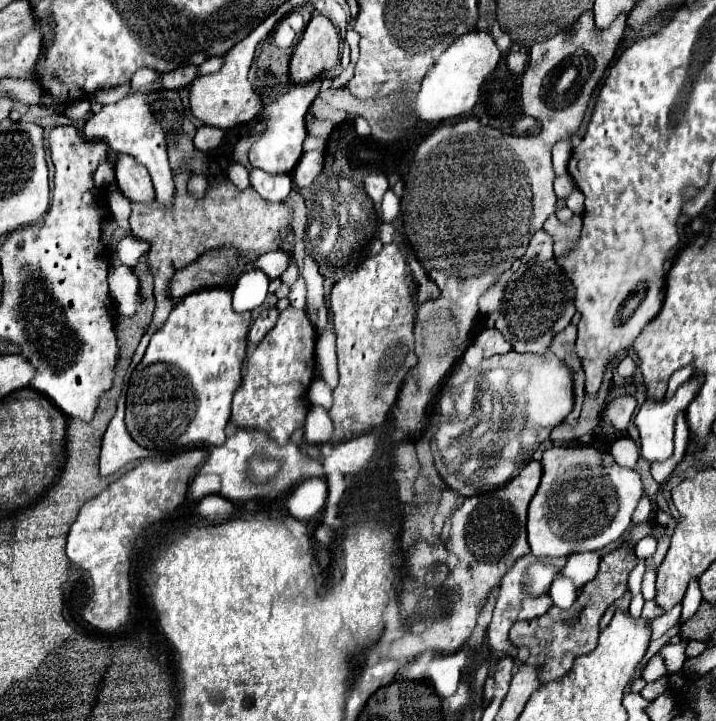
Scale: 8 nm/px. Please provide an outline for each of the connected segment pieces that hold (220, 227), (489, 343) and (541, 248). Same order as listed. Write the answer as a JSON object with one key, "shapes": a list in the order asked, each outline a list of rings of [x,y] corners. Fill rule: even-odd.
{"shapes":[[[[199,151],[193,153],[193,159],[189,161],[189,169],[175,177],[175,189],[177,189],[177,195],[175,195],[173,207],[165,209],[157,201],[153,201],[153,205],[133,203],[133,211],[129,219],[133,235],[139,239],[145,239],[151,245],[147,253],[147,265],[153,275],[157,307],[155,307],[149,329],[159,329],[167,321],[171,309],[177,303],[167,297],[167,285],[173,273],[193,263],[205,251],[225,247],[225,245],[235,245],[241,253],[241,261],[235,269],[235,275],[239,275],[259,255],[273,249],[291,251],[295,241],[293,235],[289,235],[287,241],[281,241],[279,237],[279,231],[283,227],[291,227],[291,209],[285,203],[265,201],[259,197],[259,193],[253,187],[249,187],[247,191],[239,191],[227,177],[221,175],[217,163],[213,159],[207,159]],[[193,173],[201,173],[209,179],[209,191],[203,199],[195,199],[187,193],[187,181]]],[[[487,327],[483,329],[477,339],[475,339],[475,345],[479,345],[485,353],[485,357],[491,357],[491,355],[503,355],[503,353],[509,353],[513,349],[513,345],[495,329],[495,327]]],[[[541,229],[541,231],[537,231],[537,233],[531,237],[531,243],[529,243],[529,247],[527,247],[527,251],[525,251],[521,263],[527,265],[527,267],[531,267],[531,265],[543,263],[543,261],[547,261],[547,259],[551,259],[551,257],[553,257],[553,237],[547,235],[547,233]]]]}

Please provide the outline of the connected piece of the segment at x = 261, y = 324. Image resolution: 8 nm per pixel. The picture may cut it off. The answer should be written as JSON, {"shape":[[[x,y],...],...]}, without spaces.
{"shape":[[[265,309],[261,311],[261,315],[255,319],[255,323],[251,325],[251,331],[249,331],[249,341],[251,343],[259,343],[263,341],[263,337],[269,333],[269,329],[273,329],[273,325],[277,323],[277,317],[279,317],[279,309]]]}

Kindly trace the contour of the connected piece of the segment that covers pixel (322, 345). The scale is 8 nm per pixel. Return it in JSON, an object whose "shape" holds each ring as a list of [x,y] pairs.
{"shape":[[[331,321],[325,327],[325,331],[317,339],[317,363],[323,369],[323,381],[335,389],[339,382],[336,339],[334,329],[331,329]]]}

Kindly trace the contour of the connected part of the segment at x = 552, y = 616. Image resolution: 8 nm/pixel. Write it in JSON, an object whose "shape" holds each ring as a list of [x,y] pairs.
{"shape":[[[621,545],[601,559],[595,579],[589,581],[581,589],[575,605],[569,611],[561,611],[559,607],[551,607],[543,617],[533,619],[533,621],[523,621],[523,623],[519,621],[511,627],[511,631],[509,631],[511,643],[515,647],[527,647],[529,649],[531,655],[525,663],[539,669],[541,683],[561,679],[573,667],[575,657],[589,653],[597,647],[599,621],[601,621],[605,609],[611,603],[615,603],[617,599],[621,599],[625,595],[625,591],[629,589],[629,585],[627,585],[629,571],[635,565],[637,565],[637,557],[635,557],[633,547]]]}

